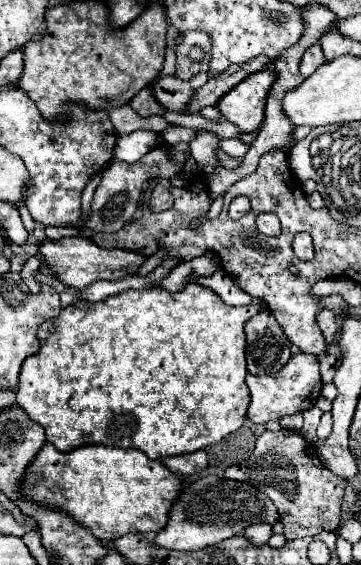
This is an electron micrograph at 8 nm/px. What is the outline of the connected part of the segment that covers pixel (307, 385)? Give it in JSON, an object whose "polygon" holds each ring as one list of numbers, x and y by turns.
{"polygon":[[309,353,291,355,289,363,275,375,247,375,247,387,251,391,247,417,253,423,267,423,271,419,281,419,285,415,311,409,319,399,319,393,323,387,321,375,319,375,319,361]]}

